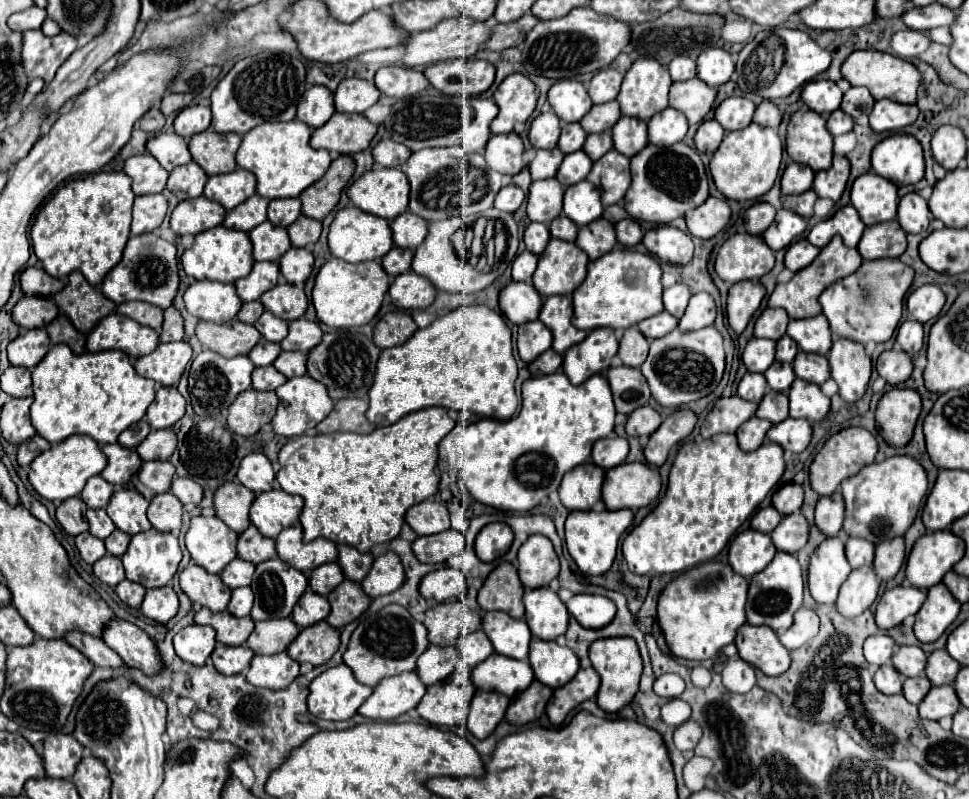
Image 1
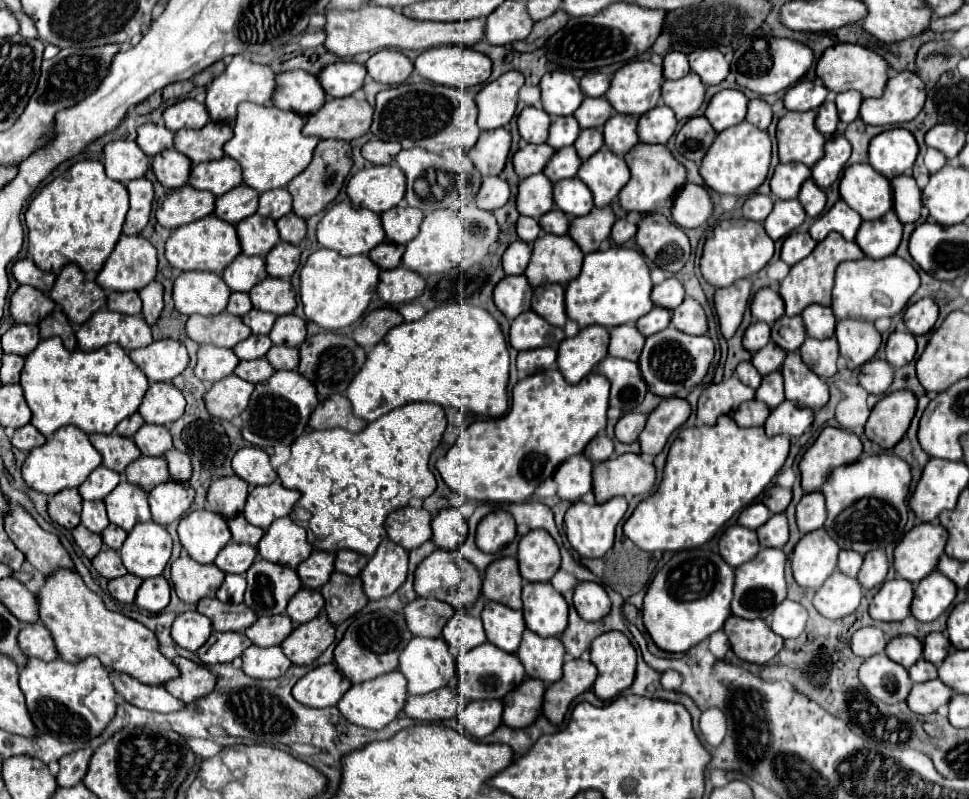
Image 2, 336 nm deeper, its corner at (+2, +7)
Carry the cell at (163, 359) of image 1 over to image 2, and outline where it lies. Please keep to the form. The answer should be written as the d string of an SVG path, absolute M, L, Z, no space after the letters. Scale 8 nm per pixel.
M174 339L154 341L144 349L130 351L130 359L146 373L148 381L172 381L188 365L186 347Z

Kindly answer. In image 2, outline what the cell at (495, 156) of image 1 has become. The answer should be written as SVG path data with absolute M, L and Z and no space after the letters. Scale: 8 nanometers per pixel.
M506 129L482 131L478 143L468 153L480 175L500 175L510 153L510 133Z

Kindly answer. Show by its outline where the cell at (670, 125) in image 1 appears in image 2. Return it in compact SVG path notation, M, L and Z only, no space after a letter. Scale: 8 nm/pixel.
M658 105L638 119L638 137L642 143L666 143L674 135L676 123L674 111L666 105Z

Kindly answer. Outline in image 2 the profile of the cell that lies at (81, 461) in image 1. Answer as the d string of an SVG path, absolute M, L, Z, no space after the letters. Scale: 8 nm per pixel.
M66 425L66 427L60 427L54 435L50 435L44 447L36 447L28 453L22 465L22 477L28 487L46 495L54 495L62 489L72 489L84 483L84 479L98 465L100 465L100 453L92 447L84 431L80 431L74 425Z

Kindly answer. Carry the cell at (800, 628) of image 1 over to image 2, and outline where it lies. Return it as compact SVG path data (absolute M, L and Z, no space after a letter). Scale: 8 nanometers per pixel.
M784 599L772 613L772 623L770 627L780 635L782 639L796 639L804 627L806 627L808 613L806 609L790 599Z

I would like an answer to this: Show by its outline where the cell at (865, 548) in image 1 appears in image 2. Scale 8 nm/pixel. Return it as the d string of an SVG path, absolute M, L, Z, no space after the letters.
M840 551L836 567L838 567L838 571L842 571L848 577L856 577L862 567L862 555L856 551Z

